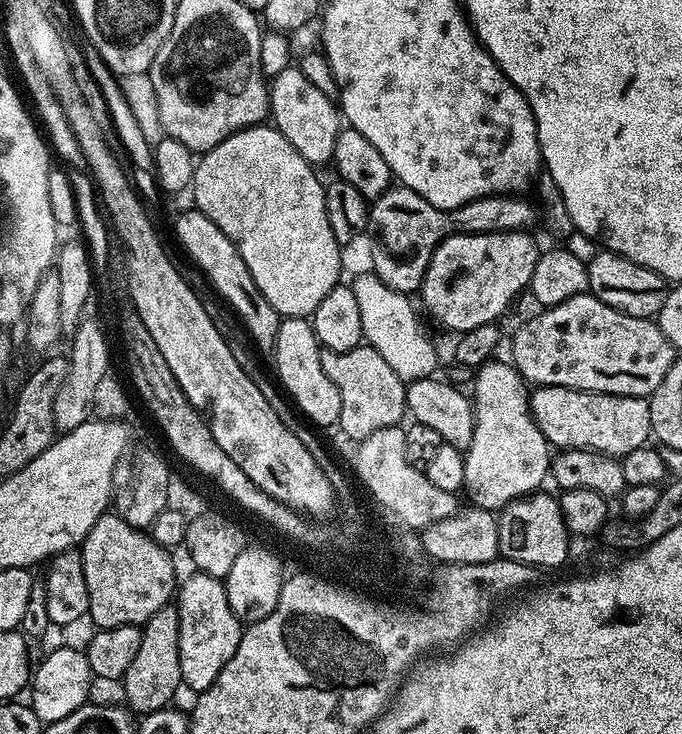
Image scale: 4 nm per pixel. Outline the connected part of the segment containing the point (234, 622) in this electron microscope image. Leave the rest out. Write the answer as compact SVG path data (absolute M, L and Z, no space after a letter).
M193 571L188 581L179 585L174 596L174 607L178 616L178 662L180 663L180 678L185 685L193 688L193 693L199 694L215 684L220 671L230 662L230 658L238 650L238 642L242 631L242 622L234 614L224 589L224 580L215 576L207 576L205 572Z

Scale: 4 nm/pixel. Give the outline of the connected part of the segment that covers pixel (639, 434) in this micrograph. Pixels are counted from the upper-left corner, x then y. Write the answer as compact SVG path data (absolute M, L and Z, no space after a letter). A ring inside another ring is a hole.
M549 384L537 387L531 393L530 403L540 433L552 446L591 448L593 452L603 452L605 456L622 458L630 454L630 450L645 447L646 438L652 436L648 402L642 396L587 392Z

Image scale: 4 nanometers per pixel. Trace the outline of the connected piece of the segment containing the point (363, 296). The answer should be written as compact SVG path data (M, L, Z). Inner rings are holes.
M371 270L359 271L355 276L357 277L350 282L350 287L362 319L363 339L369 347L382 355L405 384L424 380L438 358L435 348L416 330L409 302L411 299L405 293L390 290Z

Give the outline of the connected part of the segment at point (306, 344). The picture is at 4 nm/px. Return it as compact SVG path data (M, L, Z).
M285 317L276 335L276 372L289 392L291 403L301 412L304 411L316 424L335 425L340 419L340 399L338 390L330 378L326 378L326 370L322 370L321 347L313 334L312 325L303 317Z

